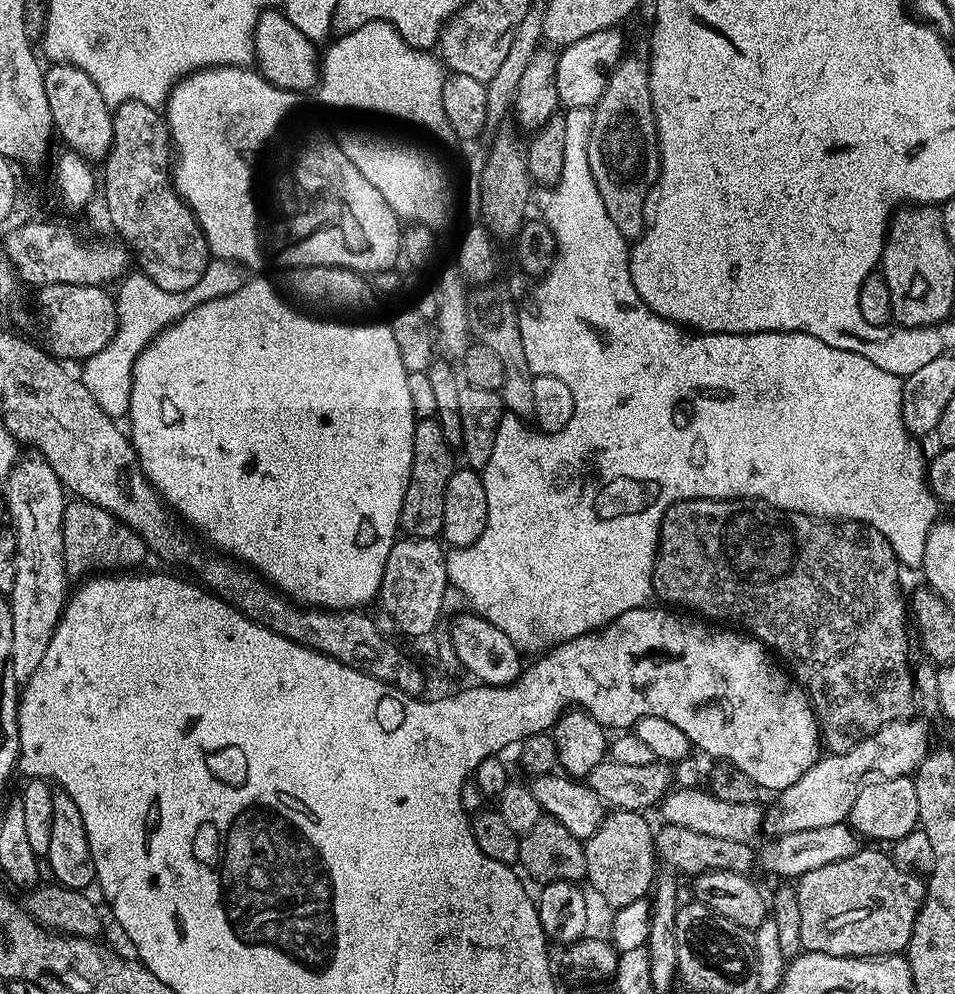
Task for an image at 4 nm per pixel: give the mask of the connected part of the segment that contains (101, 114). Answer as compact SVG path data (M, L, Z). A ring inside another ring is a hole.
M49 63L44 68L46 102L50 102L50 118L57 137L65 140L67 147L77 152L83 160L102 162L112 149L112 113L108 103L98 94L98 86L82 74L78 66Z

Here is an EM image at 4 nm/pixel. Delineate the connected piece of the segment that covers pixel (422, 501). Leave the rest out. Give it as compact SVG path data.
M420 420L414 430L410 482L406 486L406 498L402 498L400 511L400 532L405 537L431 540L443 533L442 502L446 498L446 482L450 482L450 474L454 471L452 456L454 450L446 442L439 420Z

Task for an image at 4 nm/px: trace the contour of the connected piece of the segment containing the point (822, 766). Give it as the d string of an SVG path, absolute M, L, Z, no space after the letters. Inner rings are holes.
M916 719L895 720L846 752L821 755L814 766L810 766L810 770L806 770L806 774L802 774L802 778L794 782L794 786L784 789L775 797L776 805L767 809L763 831L775 838L794 834L796 831L843 824L869 777L885 780L912 776L930 751L928 728Z

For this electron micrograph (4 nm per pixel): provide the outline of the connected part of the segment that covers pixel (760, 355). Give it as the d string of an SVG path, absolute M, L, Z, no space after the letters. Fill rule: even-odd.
M592 108L567 109L563 113L563 118L566 124L566 163L562 165L562 178L549 191L552 193L544 200L544 213L542 213L544 223L550 226L550 230L554 234L556 261L545 276L539 277L537 284L540 285L529 294L524 308L522 304L518 312L518 319L520 321L522 350L526 350L526 362L530 362L530 370L533 376L562 378L562 382L566 382L566 386L570 386L570 394L574 394L574 414L570 414L570 422L566 422L566 426L562 426L562 430L551 434L541 434L531 427L528 429L524 425L527 423L518 416L505 414L501 418L498 422L498 434L494 442L494 450L490 454L490 462L486 462L486 466L482 469L484 485L486 486L486 530L482 530L482 538L478 538L478 542L474 542L468 548L452 548L444 557L449 585L466 600L468 596L469 602L472 603L471 611L482 619L489 620L494 626L498 626L502 630L502 634L506 634L506 638L510 638L510 642L514 642L514 646L524 654L528 654L528 652L540 654L557 644L564 643L566 640L585 636L587 632L596 632L600 628L605 628L614 618L626 614L626 610L643 608L651 601L648 599L653 599L652 567L656 564L656 546L660 534L660 523L666 514L666 510L674 501L763 500L764 503L772 504L775 508L781 508L787 512L801 512L807 516L823 518L829 522L857 520L858 523L869 524L873 528L876 524L876 488L888 488L888 468L904 468L904 444L908 444L908 441L912 438L902 418L903 379L894 374L886 374L886 370L878 370L878 366L874 366L874 362L862 358L862 354L850 354L850 350L838 350L834 346L826 346L826 342L822 342L805 332L705 332L697 334L695 331L685 330L672 320L654 315L650 310L650 306L646 306L646 302L642 302L638 290L634 290L634 282L630 278L630 266L628 265L629 245L626 243L626 237L614 224L613 218L610 218L610 214L607 213L606 206L603 205L602 195L599 193L598 186L595 185L594 175L591 174L587 148L590 142Z

